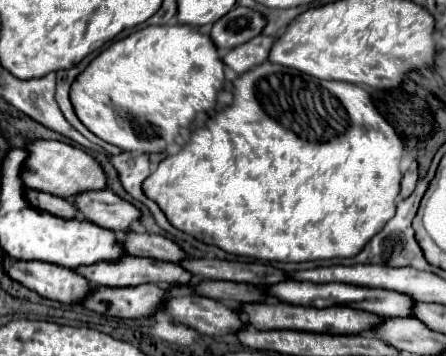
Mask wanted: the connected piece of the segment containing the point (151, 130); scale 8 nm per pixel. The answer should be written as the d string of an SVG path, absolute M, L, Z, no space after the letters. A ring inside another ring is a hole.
M149 25L145 29L139 29L131 35L127 35L125 39L119 39L115 43L111 43L105 51L101 51L91 63L89 67L73 81L71 85L71 103L75 107L75 113L77 117L81 119L81 123L93 131L97 137L101 137L103 141L111 143L111 145L117 145L119 149L123 151L139 151L139 153L163 153L167 149L167 145L175 143L175 137L179 135L179 131L183 127L189 127L191 121L197 117L197 113L207 113L209 109L215 107L217 103L217 93L223 89L225 85L225 63L221 61L219 53L217 53L217 47L215 43L211 41L209 35L203 35L199 33L195 27L191 25Z

